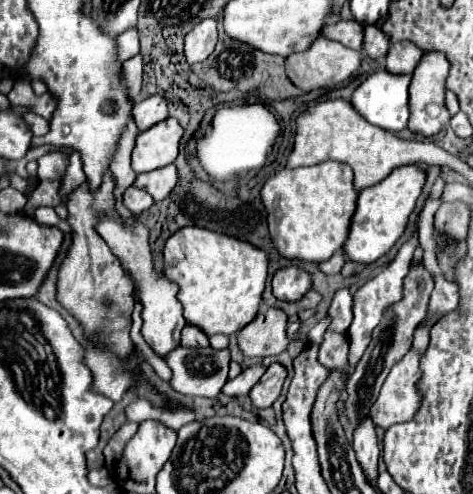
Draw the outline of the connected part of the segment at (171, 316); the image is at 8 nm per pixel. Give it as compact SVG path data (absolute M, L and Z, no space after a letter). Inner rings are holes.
M102 215L102 219L98 219L98 235L108 243L112 253L122 263L122 269L132 279L134 297L142 305L140 315L142 315L144 341L156 351L156 355L160 355L160 357L166 355L166 351L172 351L176 345L180 345L180 331L182 331L186 319L182 317L182 305L176 299L178 285L174 281L170 281L162 271L154 269L154 257L152 257L152 249L148 243L148 237L150 237L148 227L140 219L136 219L136 223L132 223L132 225L126 225L124 221L116 221L108 215Z

